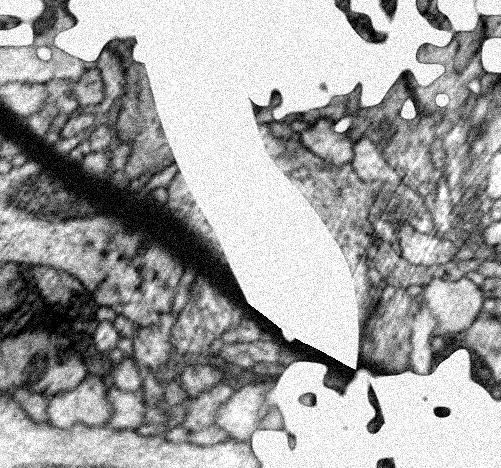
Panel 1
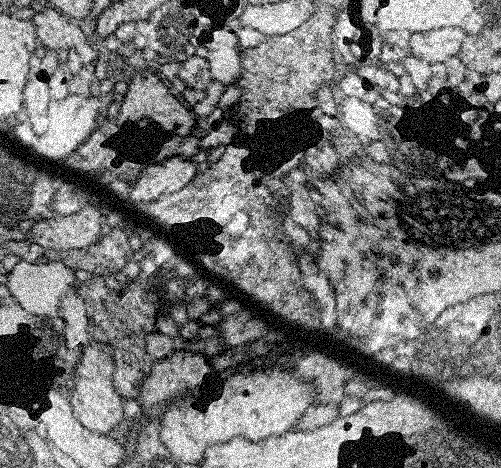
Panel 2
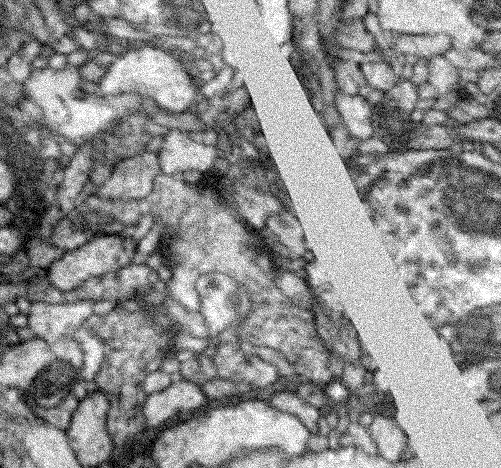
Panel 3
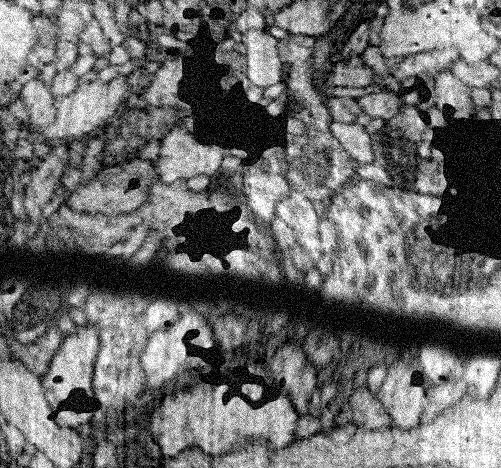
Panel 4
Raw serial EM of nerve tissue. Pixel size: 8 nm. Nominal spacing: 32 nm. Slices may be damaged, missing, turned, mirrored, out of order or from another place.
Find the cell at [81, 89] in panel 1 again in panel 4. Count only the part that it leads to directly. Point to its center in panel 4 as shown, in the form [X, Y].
[349, 72]

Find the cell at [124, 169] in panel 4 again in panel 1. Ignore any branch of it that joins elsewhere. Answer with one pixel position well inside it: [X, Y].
[365, 163]

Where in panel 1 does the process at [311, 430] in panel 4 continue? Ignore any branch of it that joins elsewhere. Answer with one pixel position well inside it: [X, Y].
[212, 436]

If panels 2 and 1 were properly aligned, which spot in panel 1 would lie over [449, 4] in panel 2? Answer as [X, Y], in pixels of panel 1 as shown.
[9, 59]

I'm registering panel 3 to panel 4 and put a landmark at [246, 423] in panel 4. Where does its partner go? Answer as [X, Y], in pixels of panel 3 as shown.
[252, 437]

